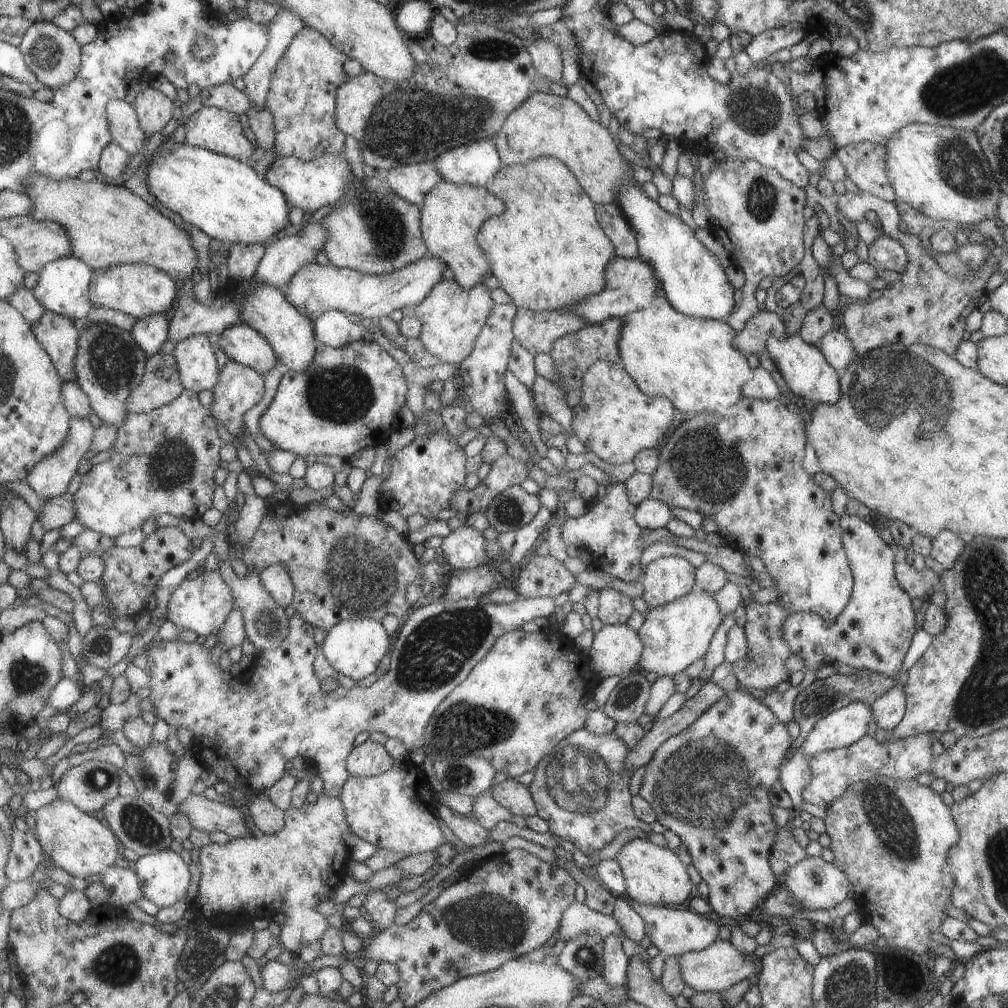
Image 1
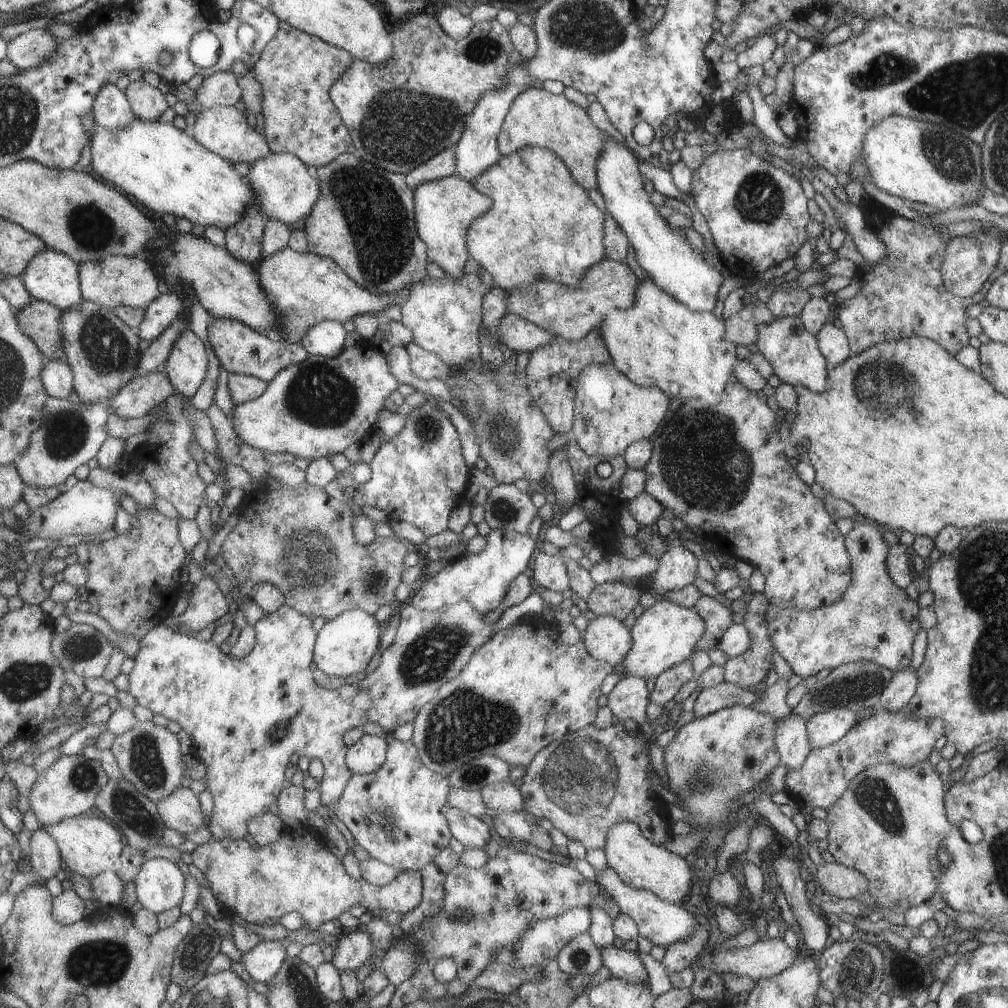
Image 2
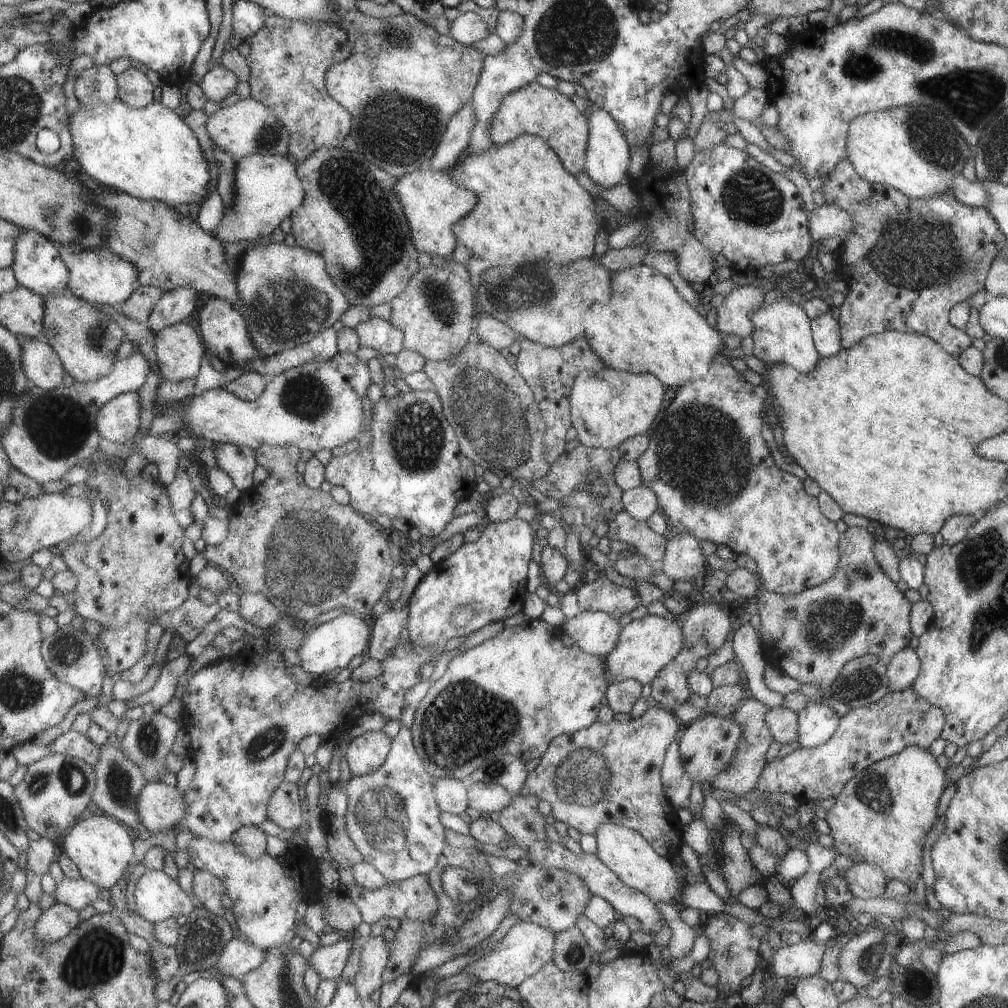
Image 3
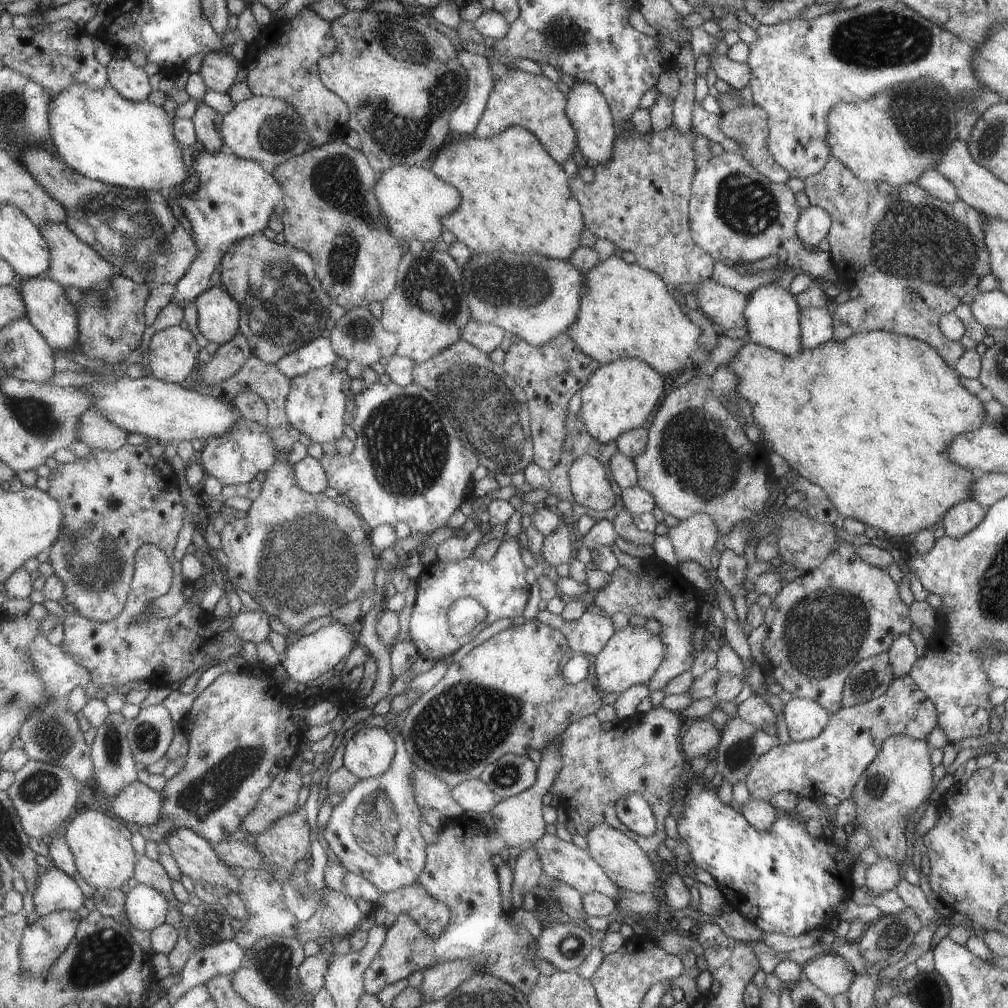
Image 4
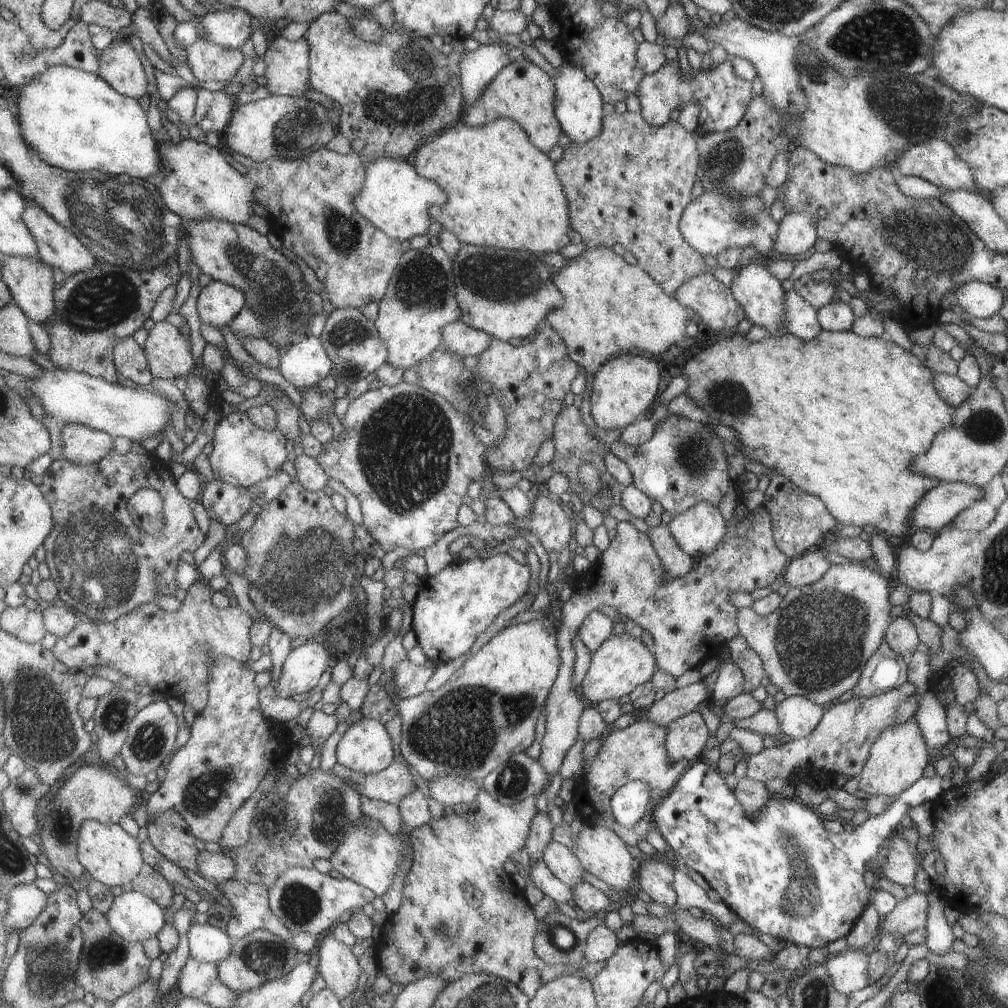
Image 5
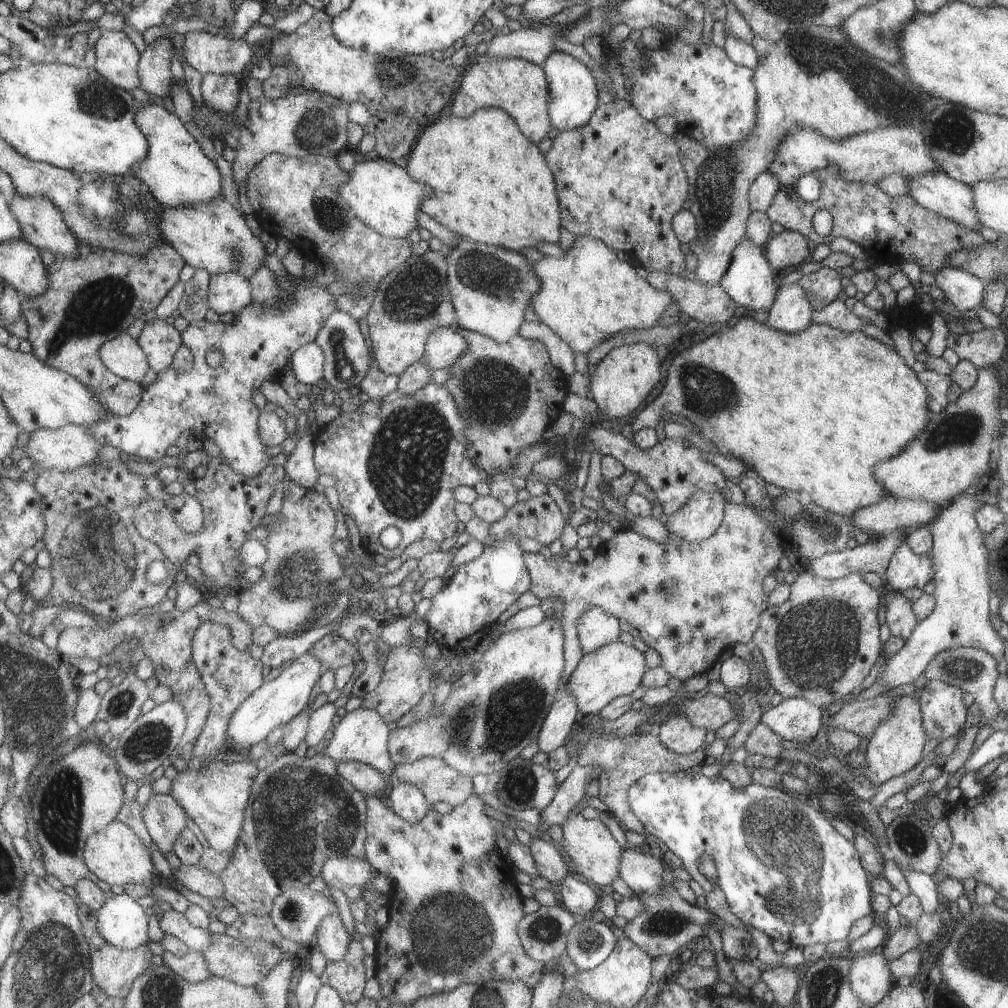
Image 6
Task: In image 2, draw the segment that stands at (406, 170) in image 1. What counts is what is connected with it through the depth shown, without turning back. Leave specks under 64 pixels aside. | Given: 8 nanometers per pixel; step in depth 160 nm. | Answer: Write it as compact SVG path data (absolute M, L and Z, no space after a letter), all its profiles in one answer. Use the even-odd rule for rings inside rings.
M455 146L444 148L441 152L434 154L433 158L418 164L413 170L410 170L405 176L408 187L417 186L417 183L440 179L447 175L453 175L456 172L455 164Z

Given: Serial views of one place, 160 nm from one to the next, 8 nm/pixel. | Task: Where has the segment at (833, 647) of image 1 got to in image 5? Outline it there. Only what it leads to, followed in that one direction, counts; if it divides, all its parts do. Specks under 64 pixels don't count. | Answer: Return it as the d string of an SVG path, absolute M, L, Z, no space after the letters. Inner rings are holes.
M833 563L822 574L822 577L819 578L818 581L812 582L808 585L791 587L791 589L782 597L779 606L777 606L771 614L759 616L751 610L751 607L740 607L737 618L739 636L747 641L749 648L752 648L761 659L764 674L769 678L770 683L773 684L773 686L777 686L778 690L781 690L785 696L800 696L810 700L816 705L827 705L833 700L833 698L839 698L843 692L847 692L847 690L852 689L856 685L860 678L860 673L863 671L863 668L865 668L865 664L882 643L881 638L884 638L883 630L886 630L885 626L890 623L889 602L887 602L887 596L889 596L887 582L885 582L885 578L883 578L881 573L877 573L868 567L861 566L860 563L844 565Z

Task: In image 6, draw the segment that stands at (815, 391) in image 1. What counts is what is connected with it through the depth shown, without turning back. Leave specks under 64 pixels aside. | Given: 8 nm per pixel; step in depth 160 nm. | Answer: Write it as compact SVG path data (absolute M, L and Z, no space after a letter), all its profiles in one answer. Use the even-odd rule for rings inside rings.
M743 237L733 247L730 266L720 278L720 287L731 297L731 300L739 307L739 311L743 310L767 310L774 302L775 284L773 284L773 272L769 268L763 256L763 252L759 250L759 246L753 244L749 239Z

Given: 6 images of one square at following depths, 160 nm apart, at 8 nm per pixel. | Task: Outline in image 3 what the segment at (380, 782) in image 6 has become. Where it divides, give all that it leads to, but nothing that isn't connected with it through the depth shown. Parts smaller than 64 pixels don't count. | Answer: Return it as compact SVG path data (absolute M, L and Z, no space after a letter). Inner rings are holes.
M438 778L434 780L435 804L441 813L461 814L467 806L466 781L459 779Z

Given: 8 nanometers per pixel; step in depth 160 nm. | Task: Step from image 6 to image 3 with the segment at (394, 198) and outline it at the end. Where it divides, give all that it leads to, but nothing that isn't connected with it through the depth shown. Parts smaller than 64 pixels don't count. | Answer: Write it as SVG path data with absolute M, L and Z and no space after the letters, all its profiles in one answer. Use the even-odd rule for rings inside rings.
M426 167L396 179L393 190L402 205L410 227L410 237L417 251L449 259L457 241L451 227L477 204L475 193L456 185L450 179L449 172L433 171Z

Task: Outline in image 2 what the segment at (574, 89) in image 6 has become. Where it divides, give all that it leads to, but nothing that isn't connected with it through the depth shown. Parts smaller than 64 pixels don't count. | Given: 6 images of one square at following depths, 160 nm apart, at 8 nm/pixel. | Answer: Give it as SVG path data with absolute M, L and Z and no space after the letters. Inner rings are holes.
M612 138L603 141L602 152L599 153L597 163L595 163L596 189L603 197L603 208L607 209L615 222L620 225L620 229L625 233L635 252L635 264L645 270L649 279L693 312L709 312L715 304L717 288L723 282L721 274L707 266L707 262L701 258L703 254L697 254L697 250L689 248L689 243L681 229L671 230L665 224L665 219L657 214L655 207L649 202L648 192L643 189L643 184L641 184L642 176L637 168L638 161L637 156L623 144Z

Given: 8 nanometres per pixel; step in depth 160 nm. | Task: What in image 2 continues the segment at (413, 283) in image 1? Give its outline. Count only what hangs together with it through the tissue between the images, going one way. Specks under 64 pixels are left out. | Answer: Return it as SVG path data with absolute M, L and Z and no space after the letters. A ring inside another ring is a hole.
M288 246L272 255L260 258L254 265L260 287L274 315L278 319L272 327L265 330L267 337L276 337L286 343L299 343L306 332L322 320L334 320L344 323L359 313L373 313L385 309L391 304L400 304L407 298L409 287L394 295L377 295L361 288L351 277L335 264L334 260L315 253L297 252Z

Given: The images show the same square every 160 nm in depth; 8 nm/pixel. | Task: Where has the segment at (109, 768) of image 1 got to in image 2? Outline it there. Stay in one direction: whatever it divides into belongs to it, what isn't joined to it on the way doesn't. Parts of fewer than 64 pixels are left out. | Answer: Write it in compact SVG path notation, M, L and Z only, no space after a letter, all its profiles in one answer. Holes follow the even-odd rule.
M61 755L48 769L37 775L29 794L29 804L39 826L56 825L63 819L88 814L96 806L99 792L111 780L103 765L81 755Z

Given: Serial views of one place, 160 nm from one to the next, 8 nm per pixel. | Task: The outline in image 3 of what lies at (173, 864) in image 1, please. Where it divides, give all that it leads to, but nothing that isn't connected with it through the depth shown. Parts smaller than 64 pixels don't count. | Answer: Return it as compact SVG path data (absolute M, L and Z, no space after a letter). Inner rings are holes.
M146 869L134 890L135 910L153 924L165 919L191 914L196 906L183 888L169 874Z

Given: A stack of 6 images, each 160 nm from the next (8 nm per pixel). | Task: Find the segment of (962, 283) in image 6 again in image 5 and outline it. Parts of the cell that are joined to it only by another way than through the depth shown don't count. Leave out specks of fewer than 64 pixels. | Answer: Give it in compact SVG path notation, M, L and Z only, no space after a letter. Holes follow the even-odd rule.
M968 280L950 290L957 303L971 318L996 317L996 310L1004 302L1003 294L993 285Z

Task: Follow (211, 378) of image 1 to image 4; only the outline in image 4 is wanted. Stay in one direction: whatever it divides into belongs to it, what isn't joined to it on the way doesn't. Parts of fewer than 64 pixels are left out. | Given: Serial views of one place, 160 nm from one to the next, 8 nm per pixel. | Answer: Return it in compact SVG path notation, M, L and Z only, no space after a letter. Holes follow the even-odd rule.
M180 325L157 331L150 342L151 375L167 383L183 385L201 359L203 341Z

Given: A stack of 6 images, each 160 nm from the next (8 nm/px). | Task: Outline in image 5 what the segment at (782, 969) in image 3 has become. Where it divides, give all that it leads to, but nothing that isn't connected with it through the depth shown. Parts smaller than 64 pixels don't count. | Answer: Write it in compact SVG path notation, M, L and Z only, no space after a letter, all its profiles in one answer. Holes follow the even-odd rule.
M847 949L827 956L825 968L834 989L848 995L868 984L868 951Z

